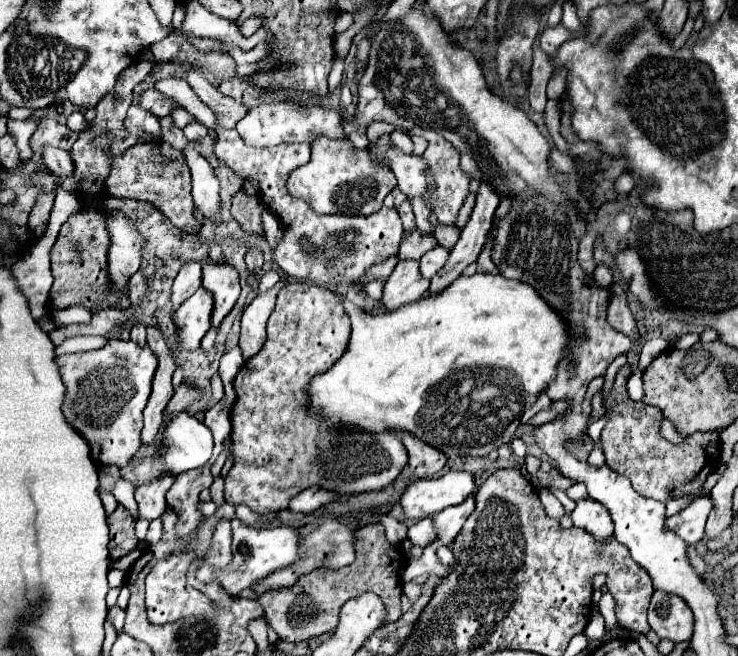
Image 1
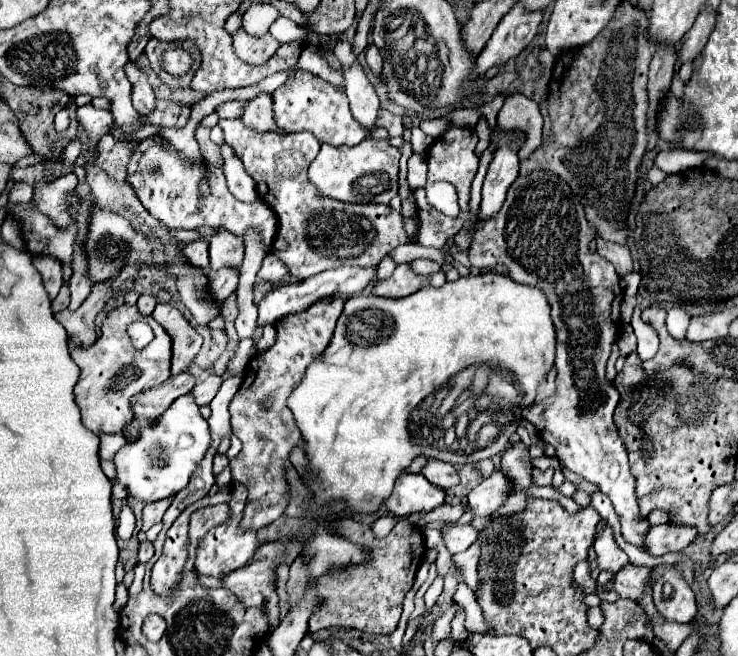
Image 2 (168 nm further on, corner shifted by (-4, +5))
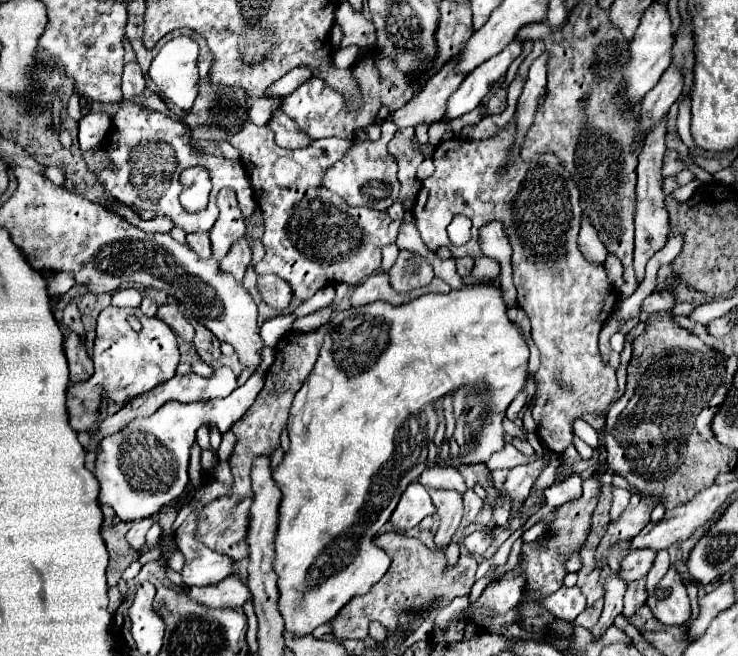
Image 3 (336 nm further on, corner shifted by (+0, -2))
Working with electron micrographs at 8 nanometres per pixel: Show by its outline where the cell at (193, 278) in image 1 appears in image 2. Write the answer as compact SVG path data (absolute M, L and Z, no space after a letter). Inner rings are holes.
M198 240L198 242L188 242L184 246L184 258L192 268L208 270L208 242Z

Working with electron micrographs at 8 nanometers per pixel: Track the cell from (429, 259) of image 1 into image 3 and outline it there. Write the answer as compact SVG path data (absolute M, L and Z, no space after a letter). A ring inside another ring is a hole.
M402 249L396 263L388 271L388 277L394 291L408 293L412 289L428 285L434 277L434 271L432 265L422 255Z

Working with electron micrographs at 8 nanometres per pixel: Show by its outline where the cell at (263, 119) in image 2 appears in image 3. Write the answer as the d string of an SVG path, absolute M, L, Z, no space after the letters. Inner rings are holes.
M280 109L274 111L274 117L268 127L274 131L276 143L286 149L304 149L314 141L312 137L302 133L300 127L290 117L286 117L286 113L282 113Z

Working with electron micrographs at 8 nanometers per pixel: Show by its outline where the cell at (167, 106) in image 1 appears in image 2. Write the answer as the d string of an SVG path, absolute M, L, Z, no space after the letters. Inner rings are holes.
M222 102L214 108L214 112L220 116L220 118L238 118L240 110L242 110L244 102Z

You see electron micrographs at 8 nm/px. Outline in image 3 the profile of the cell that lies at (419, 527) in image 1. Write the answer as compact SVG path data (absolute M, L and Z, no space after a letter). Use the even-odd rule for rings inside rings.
M474 531L472 535L466 537L464 547L472 555L484 555L484 551L492 545L492 541L494 541L494 533L492 531Z

